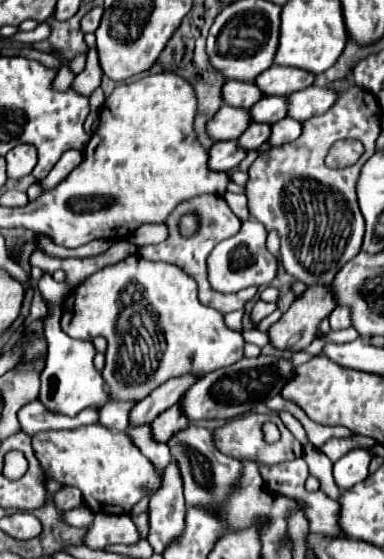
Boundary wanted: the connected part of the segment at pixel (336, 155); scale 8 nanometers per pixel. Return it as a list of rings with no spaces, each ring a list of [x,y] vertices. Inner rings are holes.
[[[338,140],[328,156],[326,156],[326,164],[330,168],[346,168],[352,166],[364,152],[364,146],[360,140]]]

